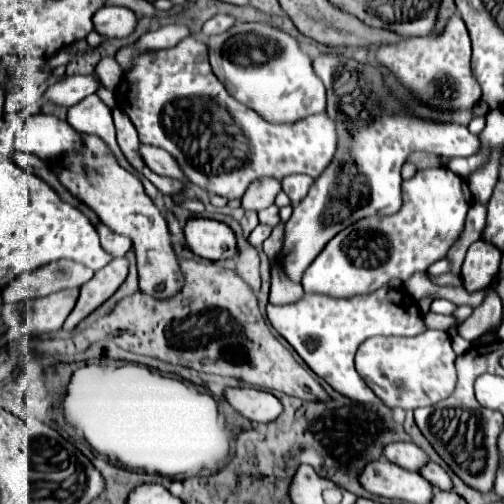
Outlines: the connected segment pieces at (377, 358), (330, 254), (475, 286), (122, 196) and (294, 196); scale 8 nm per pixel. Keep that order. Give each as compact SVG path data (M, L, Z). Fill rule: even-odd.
M426 330L416 338L368 338L356 352L356 370L386 406L416 410L420 406L436 404L452 394L456 384L454 360L456 354L448 332Z
M436 168L436 170L418 170L414 178L402 182L402 198L404 206L400 214L394 214L392 218L364 218L328 242L328 246L316 256L316 262L312 262L304 276L302 276L302 286L304 292L314 292L314 294L328 294L328 296L338 296L338 298L350 298L356 294L368 294L372 290L378 290L380 286L388 284L392 278L408 278L408 274L416 270L428 270L430 264L436 260L446 258L448 250L454 246L454 242L460 238L464 230L464 220L466 212L472 204L472 194L464 178L458 174L450 172L448 168Z
M478 240L468 248L466 260L462 264L462 282L464 288L468 292L476 292L476 290L484 290L490 286L492 278L498 274L498 266L500 266L500 250L496 250L496 246Z
M84 134L84 138L88 138L88 154L70 154L52 162L52 168L56 168L60 182L86 206L90 206L110 230L132 238L138 260L140 290L144 294L158 300L178 294L184 284L184 274L172 248L166 218L144 192L140 180L116 162L108 146L98 136Z
M290 174L282 180L282 190L290 196L292 204L298 204L310 190L312 186L312 178L308 178L306 174Z

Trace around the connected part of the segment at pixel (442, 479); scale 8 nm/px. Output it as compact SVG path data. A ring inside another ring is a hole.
M430 462L428 464L428 468L424 468L424 472L420 472L428 482L432 482L436 488L440 488L440 490L452 490L454 486L452 486L452 478L446 474L446 470L444 468L440 468L438 464L434 464L434 462Z

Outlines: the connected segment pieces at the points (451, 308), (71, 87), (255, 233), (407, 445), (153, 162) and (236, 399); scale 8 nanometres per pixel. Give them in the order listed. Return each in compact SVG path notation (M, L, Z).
M438 298L438 300L434 300L432 302L432 306L430 306L430 310L432 312L436 312L436 314L454 314L456 312L456 304L454 302L450 302L450 300L444 300L444 298Z
M90 74L90 76L66 76L64 80L60 80L48 88L44 100L70 108L70 106L78 104L80 100L84 100L86 96L94 94L98 88L100 88L100 80L94 74Z
M258 224L254 230L252 230L252 234L248 236L248 242L254 246L254 248L262 248L262 242L270 236L270 232L272 232L272 226L268 226L268 224Z
M396 442L392 446L386 446L384 458L412 472L420 472L430 462L428 454L414 442Z
M142 144L142 146L140 146L140 154L142 154L146 166L148 166L152 172L156 172L156 174L160 174L160 176L176 178L176 180L186 180L180 164L178 164L168 152L164 152L162 148L154 148L154 146L144 146L144 144Z
M226 388L224 396L234 410L252 422L274 422L284 410L282 402L274 394L256 388Z

